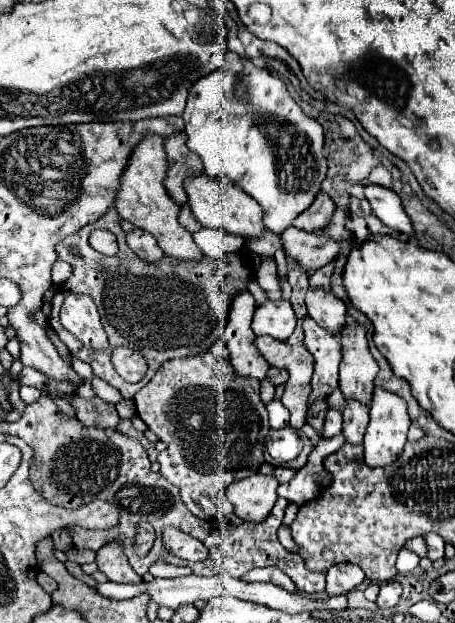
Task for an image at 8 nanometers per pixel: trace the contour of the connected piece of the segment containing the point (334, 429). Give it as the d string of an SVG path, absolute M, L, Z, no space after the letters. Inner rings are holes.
M330 408L324 422L324 438L332 438L342 430L342 412L336 408Z

